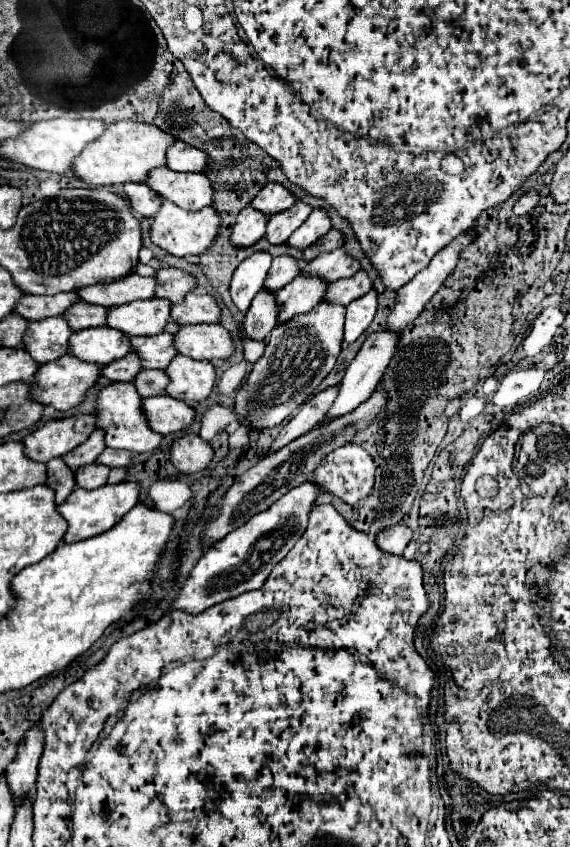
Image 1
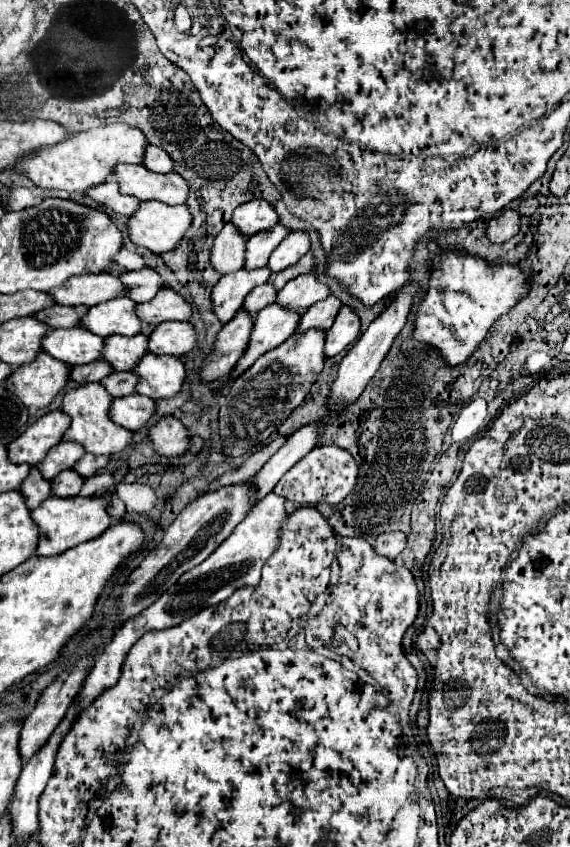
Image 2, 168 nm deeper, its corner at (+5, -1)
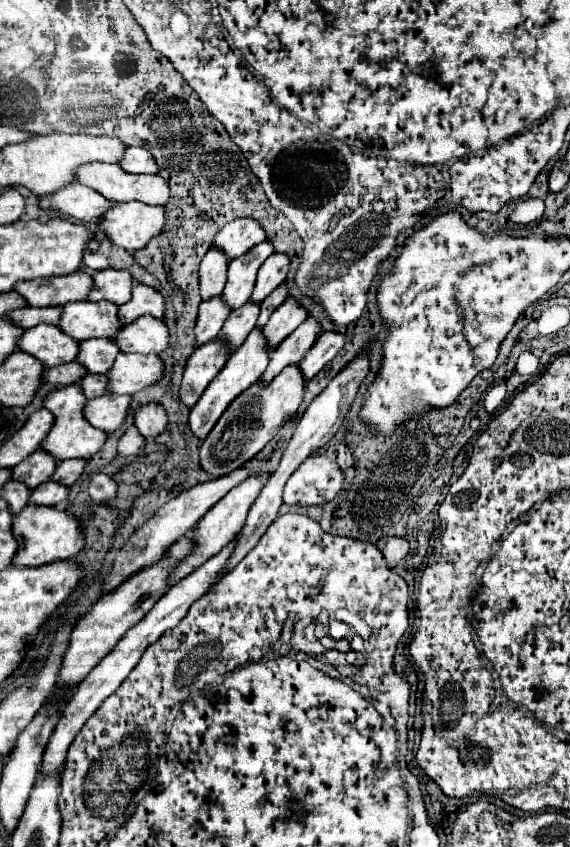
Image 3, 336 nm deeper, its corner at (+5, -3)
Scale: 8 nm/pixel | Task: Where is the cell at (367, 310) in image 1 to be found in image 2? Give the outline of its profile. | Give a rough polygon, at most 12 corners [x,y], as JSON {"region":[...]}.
{"region":[[341,307],[327,331],[325,355],[347,349],[361,331],[351,307]]}

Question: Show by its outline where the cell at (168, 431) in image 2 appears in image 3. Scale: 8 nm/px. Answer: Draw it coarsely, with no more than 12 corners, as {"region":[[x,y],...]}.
{"region":[[159,403],[135,411],[135,427],[145,439],[167,429],[167,413]]}

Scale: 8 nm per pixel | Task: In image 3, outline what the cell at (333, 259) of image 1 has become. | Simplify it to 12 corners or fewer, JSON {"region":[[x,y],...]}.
{"region":[[285,299],[263,327],[269,349],[307,319],[305,307]]}

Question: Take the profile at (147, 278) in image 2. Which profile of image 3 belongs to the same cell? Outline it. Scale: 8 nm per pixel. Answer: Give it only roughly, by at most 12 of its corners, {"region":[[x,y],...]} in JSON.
{"region":[[103,269],[93,275],[89,301],[123,305],[131,299],[131,273]]}

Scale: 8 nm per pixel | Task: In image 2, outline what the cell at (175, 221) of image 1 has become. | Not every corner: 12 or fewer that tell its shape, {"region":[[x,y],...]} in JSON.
{"region":[[141,201],[129,219],[135,245],[173,251],[191,229],[187,205]]}

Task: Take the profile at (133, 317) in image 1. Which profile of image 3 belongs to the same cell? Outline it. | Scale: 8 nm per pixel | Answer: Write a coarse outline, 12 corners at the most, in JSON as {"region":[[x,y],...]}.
{"region":[[65,303],[57,323],[73,339],[111,337],[117,305]]}

